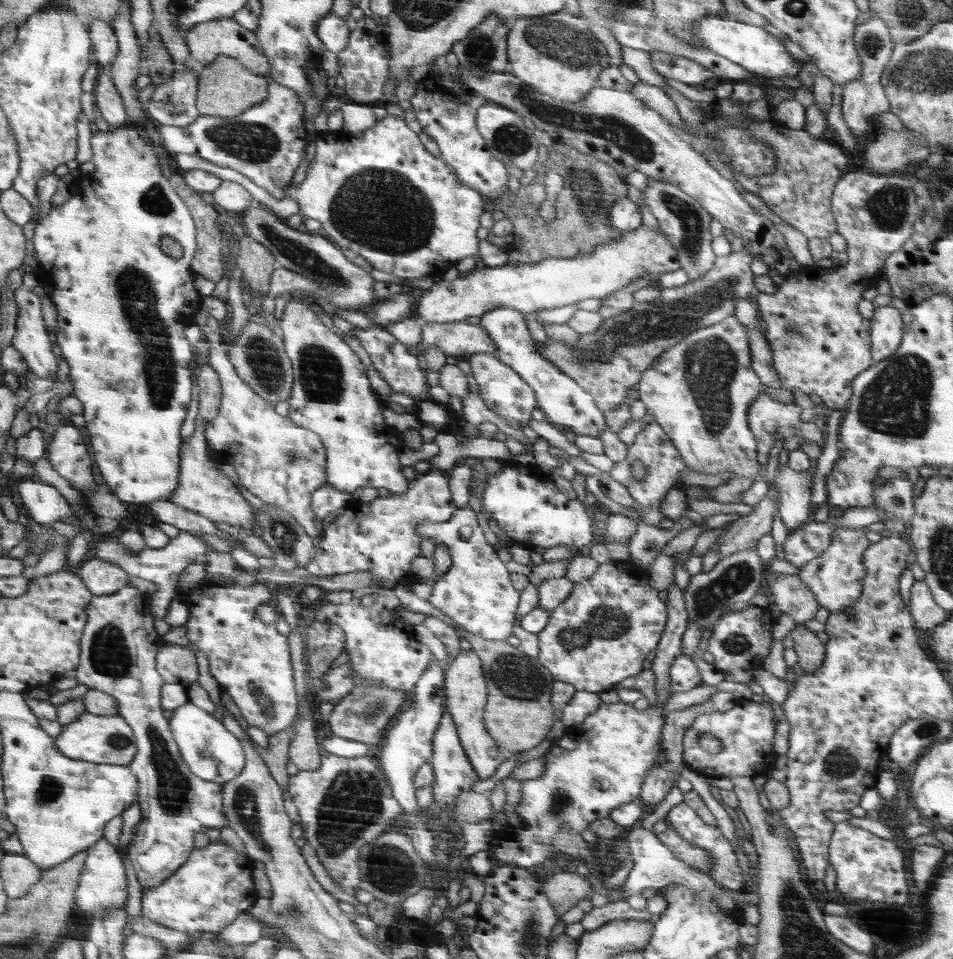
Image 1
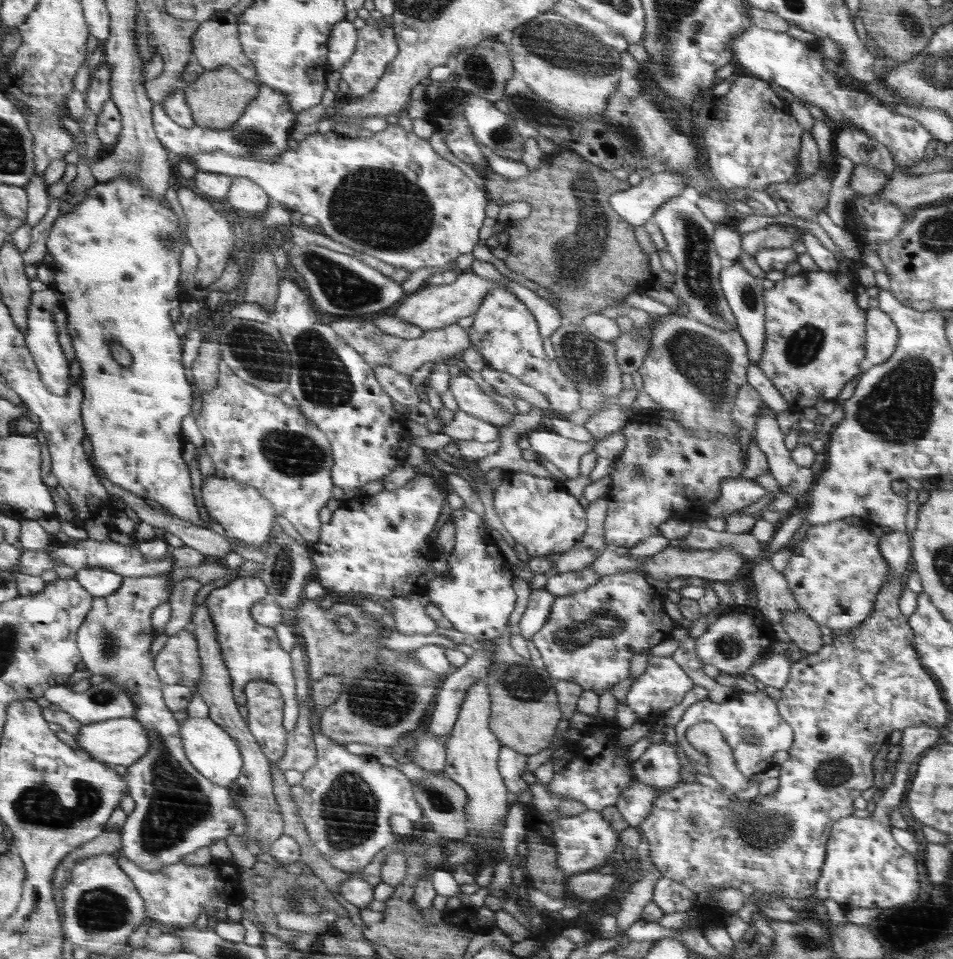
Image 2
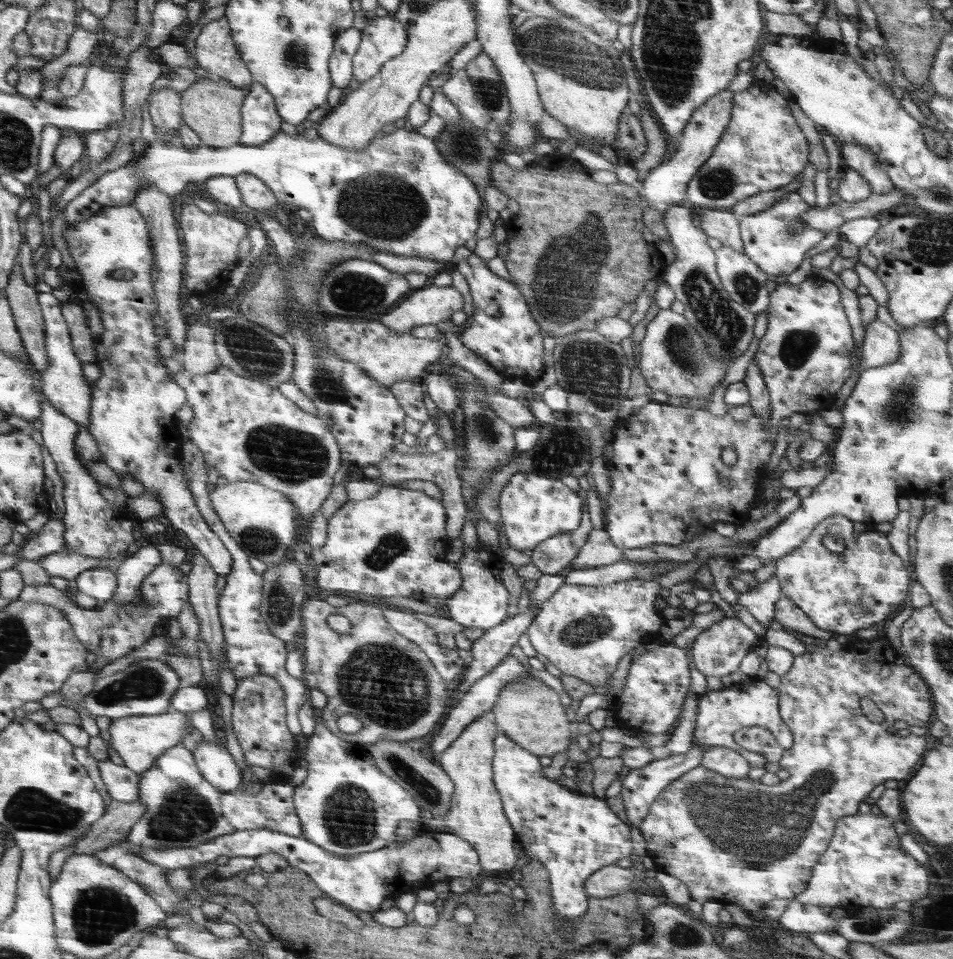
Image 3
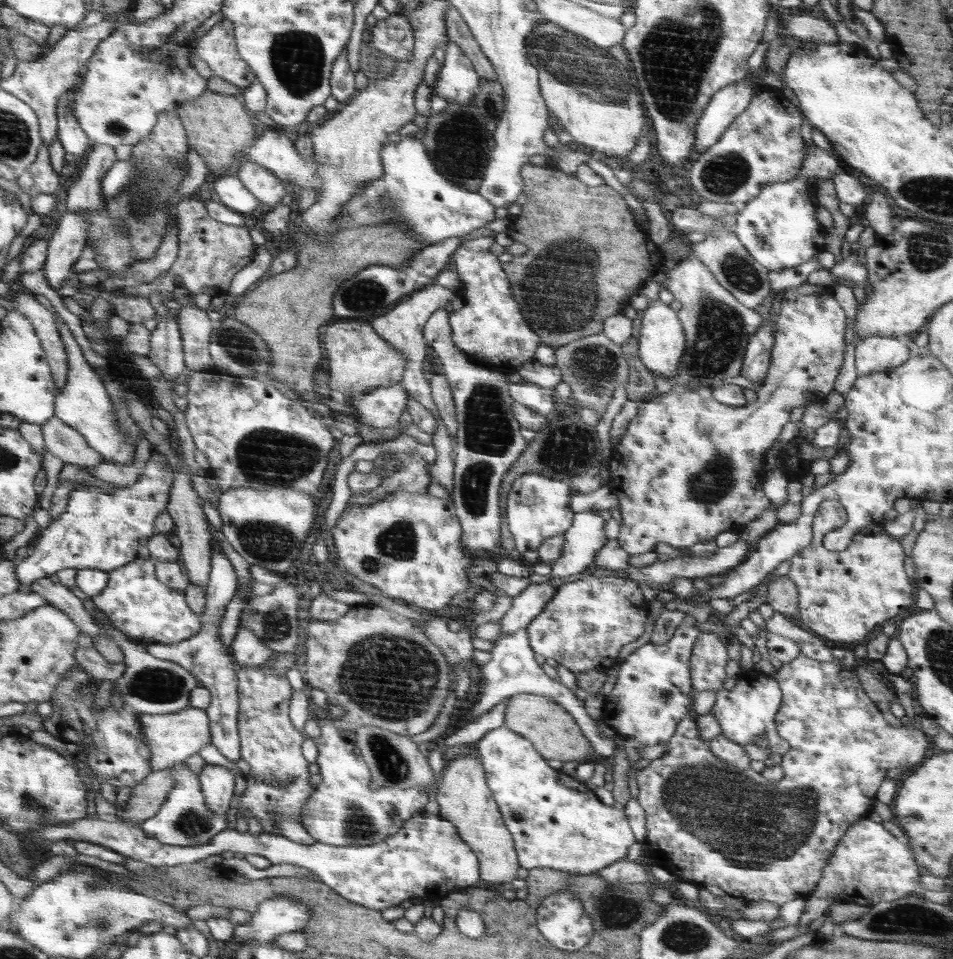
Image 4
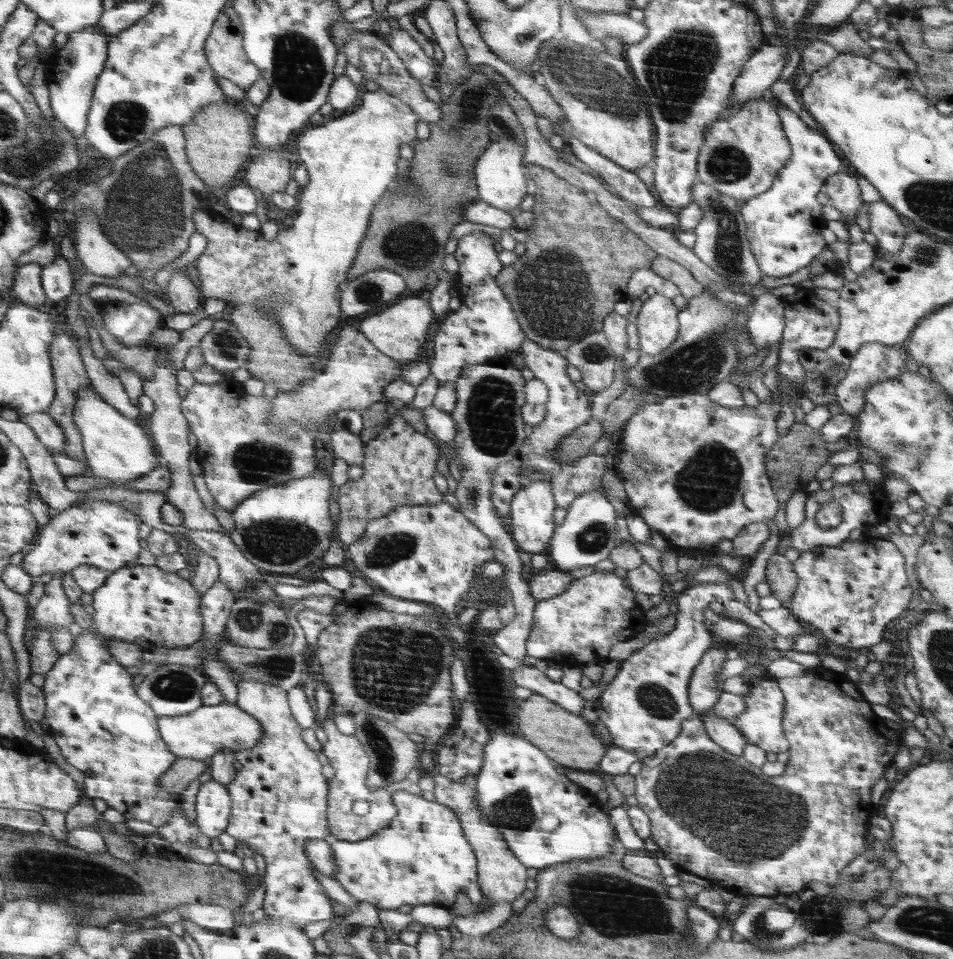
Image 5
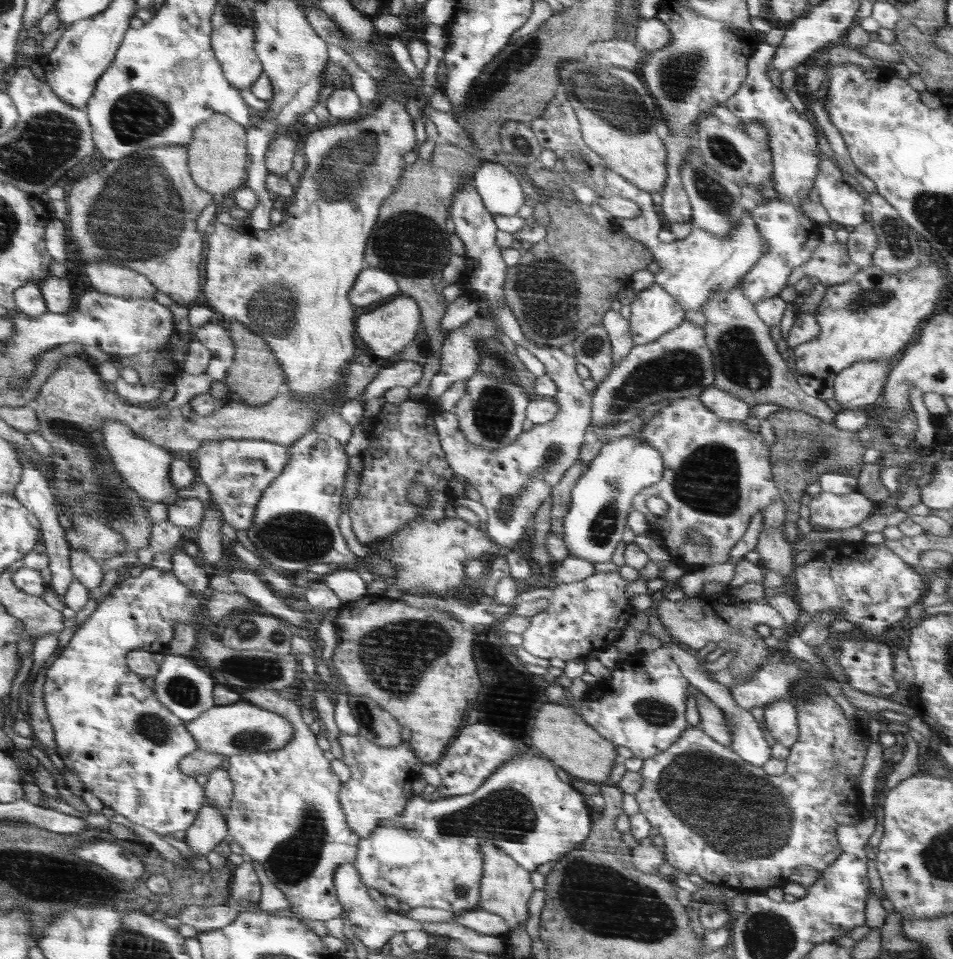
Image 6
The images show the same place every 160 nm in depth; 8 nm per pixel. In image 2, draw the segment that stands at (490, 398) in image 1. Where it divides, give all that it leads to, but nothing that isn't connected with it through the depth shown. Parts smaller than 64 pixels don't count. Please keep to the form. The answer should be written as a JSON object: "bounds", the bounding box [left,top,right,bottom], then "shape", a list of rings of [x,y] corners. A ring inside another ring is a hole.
{"bounds":[480,366,550,409],"shape":[[[485,366],[480,371],[480,374],[484,382],[487,382],[504,398],[510,398],[513,401],[515,398],[521,398],[531,405],[539,406],[542,409],[548,409],[550,406],[546,395],[540,393],[536,388],[520,382],[520,379],[514,378],[508,372],[502,372],[495,370],[494,367]]]}

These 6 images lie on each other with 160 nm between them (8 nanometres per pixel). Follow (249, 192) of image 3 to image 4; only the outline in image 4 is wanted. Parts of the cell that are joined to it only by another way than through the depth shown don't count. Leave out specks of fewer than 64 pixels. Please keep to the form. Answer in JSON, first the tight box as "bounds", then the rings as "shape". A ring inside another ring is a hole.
{"bounds":[234,162,286,207],"shape":[[[244,162],[234,174],[259,202],[275,207],[286,194],[286,184],[271,170],[256,164]]]}

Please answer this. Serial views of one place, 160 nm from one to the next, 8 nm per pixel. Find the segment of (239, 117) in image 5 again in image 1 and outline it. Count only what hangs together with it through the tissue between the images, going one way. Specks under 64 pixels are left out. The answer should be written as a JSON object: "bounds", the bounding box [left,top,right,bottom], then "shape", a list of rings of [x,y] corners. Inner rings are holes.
{"bounds":[196,55,269,118],"shape":[[[226,55],[199,68],[198,84],[196,106],[201,115],[232,118],[246,112],[251,106],[260,104],[269,94],[269,84],[262,76],[256,76],[238,59]]]}

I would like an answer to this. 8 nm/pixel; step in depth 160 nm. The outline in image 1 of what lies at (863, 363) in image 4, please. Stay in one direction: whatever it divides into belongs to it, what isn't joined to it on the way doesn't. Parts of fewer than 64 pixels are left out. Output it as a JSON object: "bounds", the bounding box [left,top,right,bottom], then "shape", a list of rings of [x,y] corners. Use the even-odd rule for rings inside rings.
{"bounds":[871,305,904,362],"shape":[[[890,305],[876,307],[871,327],[873,359],[880,362],[900,346],[904,334],[902,314]]]}

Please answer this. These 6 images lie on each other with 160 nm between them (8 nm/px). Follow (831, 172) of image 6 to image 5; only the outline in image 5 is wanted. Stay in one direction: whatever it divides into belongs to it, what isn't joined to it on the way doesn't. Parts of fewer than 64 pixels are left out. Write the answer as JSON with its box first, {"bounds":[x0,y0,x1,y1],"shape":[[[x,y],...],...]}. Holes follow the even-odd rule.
{"bounds":[821,168,860,220],"shape":[[[848,168],[829,176],[821,186],[821,191],[830,197],[830,204],[847,216],[848,220],[856,217],[856,212],[860,210],[860,189],[856,178],[848,176]]]}

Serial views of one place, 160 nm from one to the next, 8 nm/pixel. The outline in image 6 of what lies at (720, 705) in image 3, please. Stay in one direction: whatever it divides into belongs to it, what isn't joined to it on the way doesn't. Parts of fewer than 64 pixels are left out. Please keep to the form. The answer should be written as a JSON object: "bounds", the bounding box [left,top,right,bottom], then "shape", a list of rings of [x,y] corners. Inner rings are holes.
{"bounds":[764,701,799,749],"shape":[[[790,701],[764,707],[764,722],[776,743],[790,749],[799,740],[799,712]]]}

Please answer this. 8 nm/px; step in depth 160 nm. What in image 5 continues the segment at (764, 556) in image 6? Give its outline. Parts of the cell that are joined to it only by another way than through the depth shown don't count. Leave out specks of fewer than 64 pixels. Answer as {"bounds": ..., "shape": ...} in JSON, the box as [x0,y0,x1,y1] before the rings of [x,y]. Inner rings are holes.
{"bounds":[765,548,798,605],"shape":[[[778,548],[768,559],[765,570],[765,582],[770,584],[772,595],[782,604],[788,605],[798,589],[798,575],[793,562],[784,557],[782,548]]]}

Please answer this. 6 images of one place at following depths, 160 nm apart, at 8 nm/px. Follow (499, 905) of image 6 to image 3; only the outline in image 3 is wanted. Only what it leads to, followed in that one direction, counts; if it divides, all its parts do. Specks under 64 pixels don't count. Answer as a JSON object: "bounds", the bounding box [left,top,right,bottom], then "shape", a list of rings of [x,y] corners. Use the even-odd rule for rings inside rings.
{"bounds":[425,715,520,876],"shape":[[[490,715],[474,719],[470,726],[440,755],[440,767],[454,784],[450,810],[444,816],[426,817],[425,821],[442,831],[463,838],[477,853],[483,873],[497,876],[504,871],[516,872],[520,854],[516,854],[516,842],[520,842],[512,823],[505,814],[503,800],[495,787],[494,757],[496,724]]]}

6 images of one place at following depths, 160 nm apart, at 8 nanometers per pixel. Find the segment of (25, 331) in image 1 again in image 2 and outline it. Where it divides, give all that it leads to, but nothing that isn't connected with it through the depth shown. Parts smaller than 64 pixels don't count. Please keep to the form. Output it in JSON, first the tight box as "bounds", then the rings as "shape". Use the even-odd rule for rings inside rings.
{"bounds":[27,288,72,395],"shape":[[[54,288],[36,291],[32,295],[32,310],[30,312],[30,328],[27,332],[28,346],[31,347],[46,387],[56,395],[68,395],[72,390],[71,364],[62,350],[58,328],[54,322],[54,308],[61,307],[60,296]]]}

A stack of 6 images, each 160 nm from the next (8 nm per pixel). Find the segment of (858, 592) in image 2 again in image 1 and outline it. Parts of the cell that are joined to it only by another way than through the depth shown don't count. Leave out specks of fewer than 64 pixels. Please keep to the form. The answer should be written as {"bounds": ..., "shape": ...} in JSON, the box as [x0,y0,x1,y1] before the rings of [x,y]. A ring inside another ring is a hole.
{"bounds":[793,527,872,614],"shape":[[[836,527],[826,550],[818,558],[813,558],[802,566],[800,573],[793,577],[804,581],[811,588],[819,606],[828,608],[830,614],[854,606],[863,592],[863,580],[867,572],[866,566],[863,565],[863,554],[872,546],[865,531],[866,529]]]}

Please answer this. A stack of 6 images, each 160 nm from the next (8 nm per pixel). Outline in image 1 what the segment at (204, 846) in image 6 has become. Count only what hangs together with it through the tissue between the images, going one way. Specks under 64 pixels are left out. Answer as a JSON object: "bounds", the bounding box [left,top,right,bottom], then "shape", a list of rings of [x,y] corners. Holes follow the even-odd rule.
{"bounds":[169,702,245,786],"shape":[[[186,702],[172,711],[169,723],[175,742],[179,746],[180,755],[195,776],[223,786],[239,776],[244,769],[245,755],[240,740],[202,708]]]}

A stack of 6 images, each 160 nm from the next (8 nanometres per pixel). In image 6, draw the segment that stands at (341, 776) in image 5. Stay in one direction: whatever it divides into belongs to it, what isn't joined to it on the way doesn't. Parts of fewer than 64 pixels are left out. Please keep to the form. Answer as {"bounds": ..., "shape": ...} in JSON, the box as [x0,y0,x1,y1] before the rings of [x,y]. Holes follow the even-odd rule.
{"bounds":[338,733,423,840],"shape":[[[340,733],[338,745],[342,749],[342,761],[350,769],[350,780],[344,784],[344,794],[340,794],[340,802],[344,802],[344,814],[347,815],[348,826],[359,834],[363,840],[368,838],[378,826],[399,816],[406,808],[408,798],[412,798],[412,782],[421,778],[423,770],[422,760],[415,754],[412,748],[403,743],[396,747],[386,749],[372,745],[367,739],[358,736],[348,736]]]}

